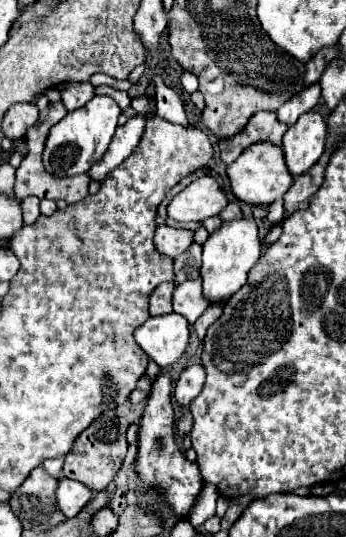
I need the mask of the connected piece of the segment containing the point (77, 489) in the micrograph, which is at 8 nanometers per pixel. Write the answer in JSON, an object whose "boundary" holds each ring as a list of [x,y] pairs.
{"boundary":[[[64,478],[58,482],[56,498],[58,498],[58,506],[60,506],[62,514],[66,518],[74,518],[88,504],[88,500],[92,498],[92,492],[84,484]]]}

